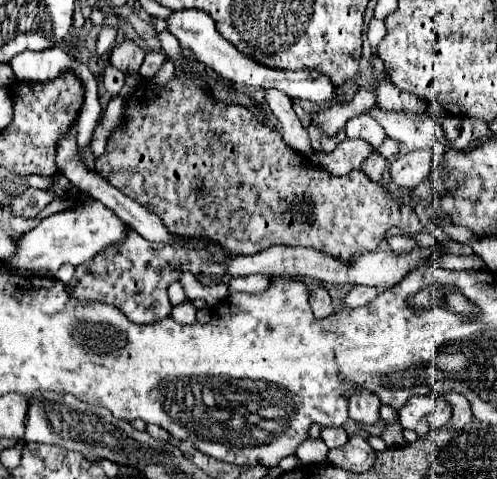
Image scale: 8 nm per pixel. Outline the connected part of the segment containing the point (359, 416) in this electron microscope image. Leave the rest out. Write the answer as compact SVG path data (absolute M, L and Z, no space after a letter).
M357 388L349 396L349 418L361 424L375 424L379 418L379 406L381 402L377 394L365 388Z

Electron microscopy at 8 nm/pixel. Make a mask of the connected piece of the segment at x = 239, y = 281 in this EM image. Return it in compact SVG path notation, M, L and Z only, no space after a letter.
M255 274L251 276L239 278L231 278L229 280L229 288L233 292L247 292L250 294L257 294L263 292L269 288L272 277L265 276L263 274Z

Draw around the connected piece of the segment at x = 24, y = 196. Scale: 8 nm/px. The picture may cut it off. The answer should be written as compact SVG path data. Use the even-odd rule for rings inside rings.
M29 188L25 192L21 192L19 196L11 198L11 206L13 206L13 212L19 214L19 216L27 216L27 218L33 218L37 216L55 196L47 190L37 190L37 188Z

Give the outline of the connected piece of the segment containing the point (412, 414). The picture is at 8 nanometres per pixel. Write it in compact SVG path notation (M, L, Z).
M431 394L409 398L407 404L399 410L401 426L417 432L419 438L427 436L427 432L429 432L429 414L433 412L433 404L435 404L435 398Z

